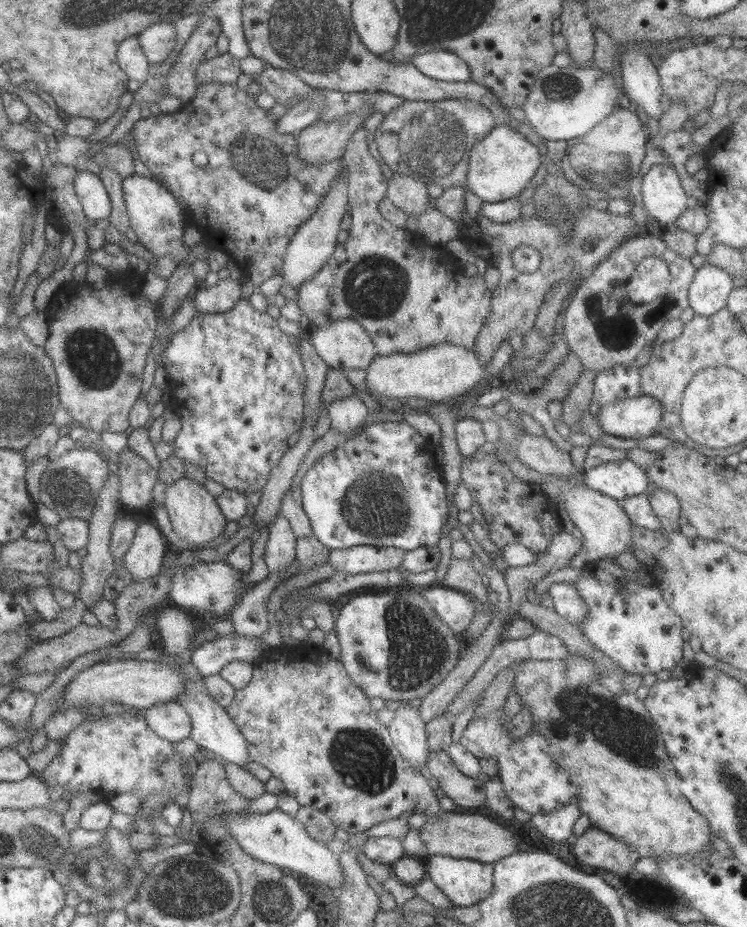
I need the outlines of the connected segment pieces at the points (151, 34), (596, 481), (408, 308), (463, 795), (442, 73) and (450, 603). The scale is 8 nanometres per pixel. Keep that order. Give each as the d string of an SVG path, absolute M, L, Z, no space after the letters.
M151 23L137 37L145 58L151 64L161 64L176 43L176 34L171 23Z
M629 459L605 462L583 469L579 479L584 486L620 502L628 496L645 493L648 476Z
M363 127L357 129L347 141L342 155L347 170L347 196L351 210L347 214L352 218L348 237L345 242L337 243L329 260L296 288L297 295L293 300L303 322L308 327L317 327L329 326L342 318L353 319L369 335L379 356L417 352L437 344L472 348L489 314L492 291L483 284L481 274L475 274L475 278L465 276L462 264L451 258L442 246L425 246L423 240L417 238L416 232L407 238L397 238L401 230L385 220L377 208L379 201L386 196L387 181L382 176L379 164L368 152L366 136L369 134Z
M440 750L430 752L426 766L438 782L438 788L461 808L477 808L486 804L483 784L476 778L469 778L454 767L449 755Z
M431 50L416 54L410 63L423 76L438 81L469 82L471 81L468 66L454 52L449 50Z
M433 584L421 589L425 602L431 606L435 616L451 630L461 635L475 615L476 605L467 595Z

